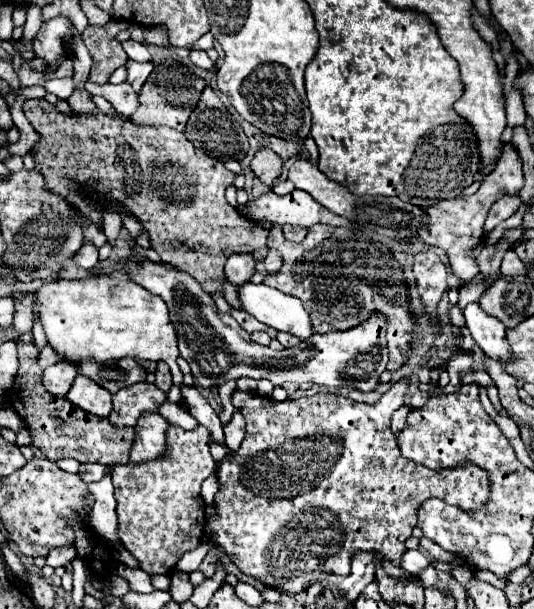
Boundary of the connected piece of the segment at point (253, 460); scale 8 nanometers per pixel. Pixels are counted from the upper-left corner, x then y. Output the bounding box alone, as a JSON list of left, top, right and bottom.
[205,378,491,592]

